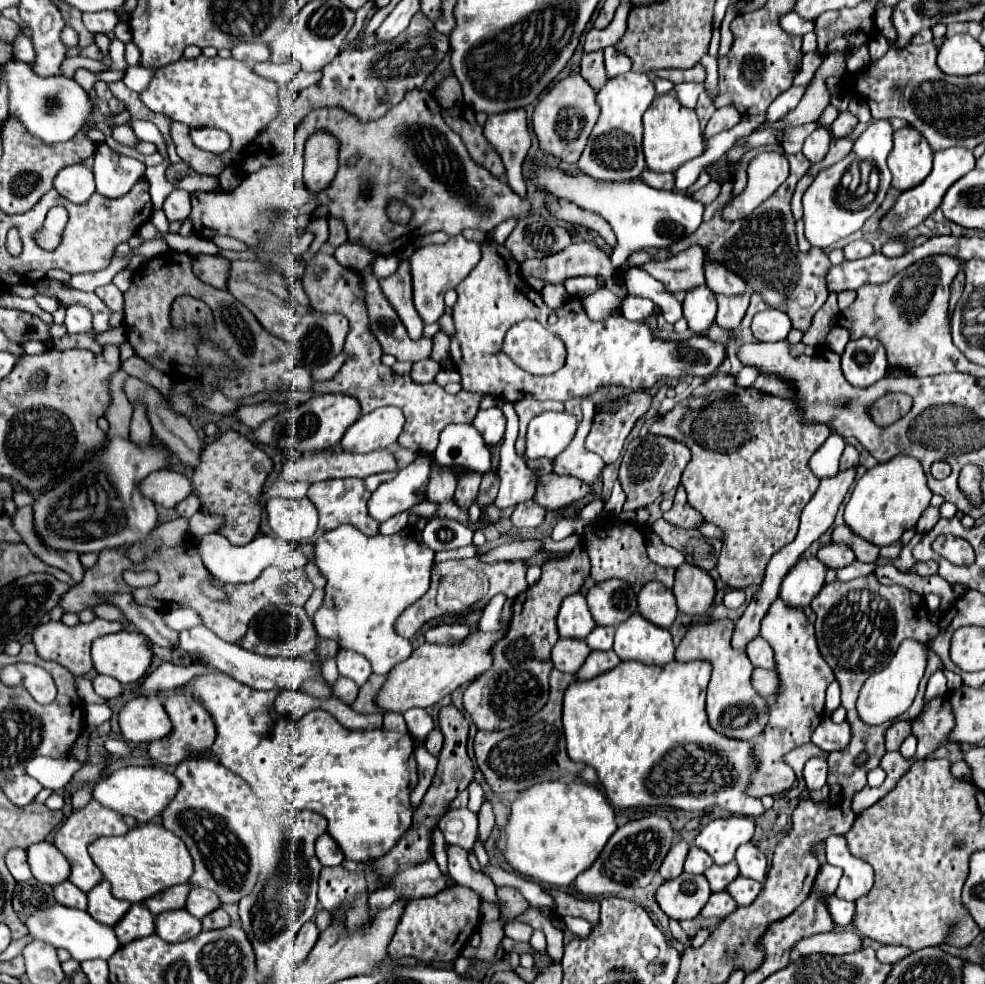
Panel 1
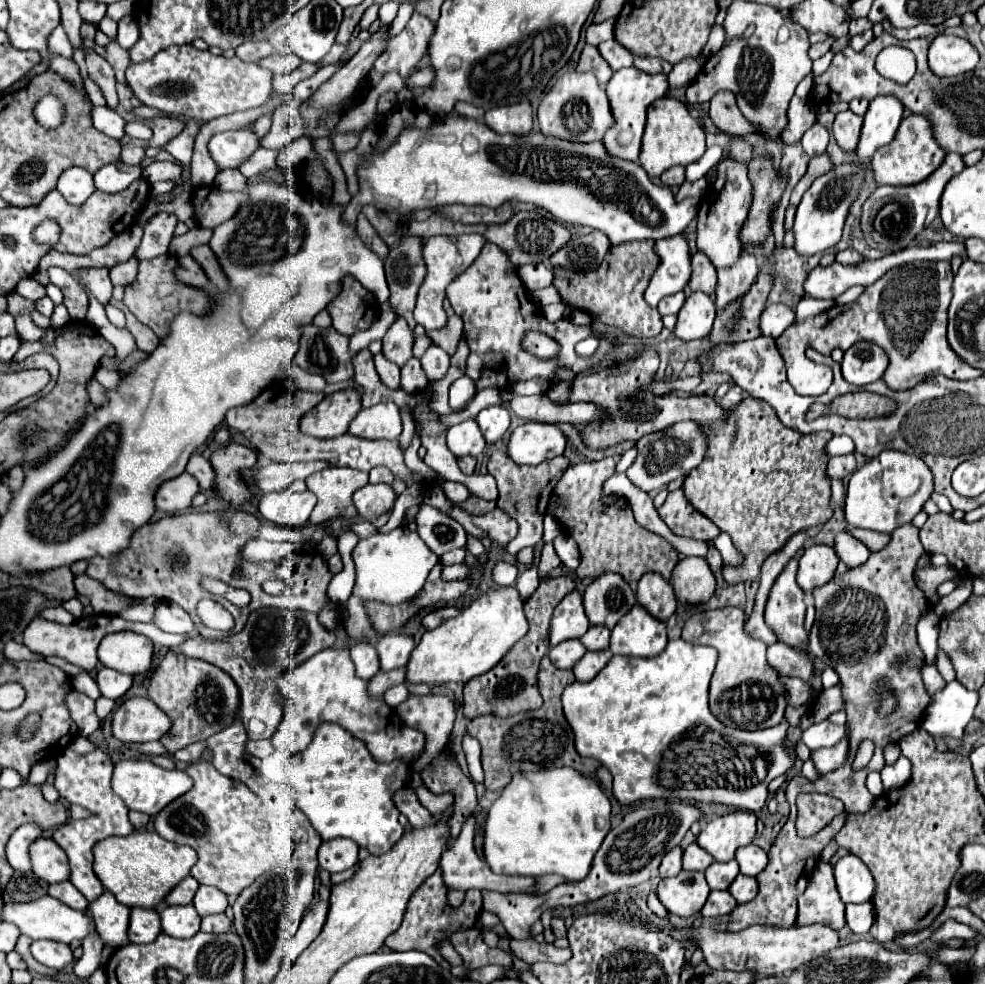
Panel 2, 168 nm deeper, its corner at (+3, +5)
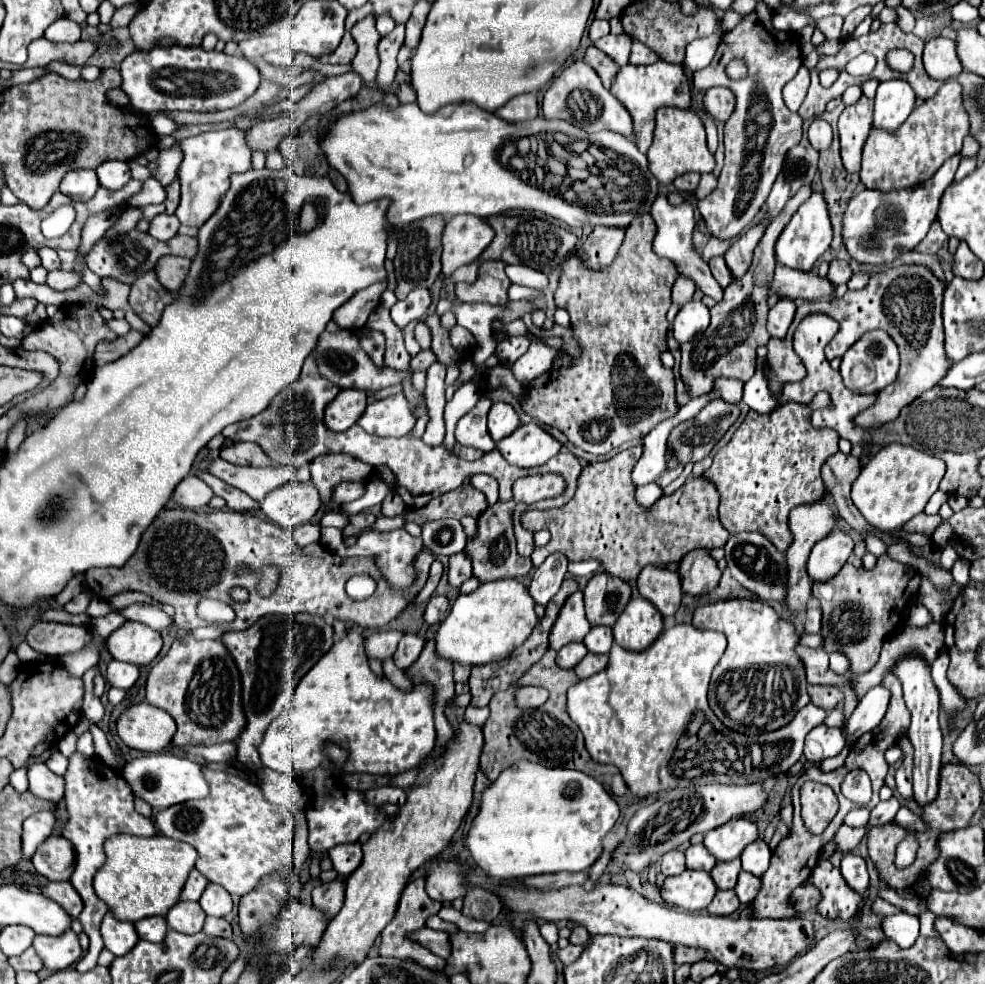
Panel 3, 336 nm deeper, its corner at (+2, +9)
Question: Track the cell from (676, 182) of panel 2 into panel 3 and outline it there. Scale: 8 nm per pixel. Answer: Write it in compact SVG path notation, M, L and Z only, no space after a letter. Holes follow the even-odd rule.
M685 173L685 175L679 175L675 181L673 181L673 187L677 189L677 191L685 191L685 193L689 193L689 191L693 191L697 185L699 185L699 173Z

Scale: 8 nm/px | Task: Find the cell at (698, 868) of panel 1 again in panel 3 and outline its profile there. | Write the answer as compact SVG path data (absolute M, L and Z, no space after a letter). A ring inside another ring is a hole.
M691 845L685 851L685 863L687 869L703 869L703 871L711 871L711 867L715 867L715 857L705 849L705 845Z

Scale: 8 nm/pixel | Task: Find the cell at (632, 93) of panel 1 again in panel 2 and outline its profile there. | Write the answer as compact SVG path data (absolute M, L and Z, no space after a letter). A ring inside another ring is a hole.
M636 67L630 69L620 69L612 75L612 79L606 85L606 95L612 105L612 113L616 117L616 125L604 135L604 143L610 155L620 157L620 159L630 159L638 161L640 155L640 143L642 143L642 133L646 125L646 109L656 101L662 99L668 93L668 77L664 73L648 75L644 71L638 71Z

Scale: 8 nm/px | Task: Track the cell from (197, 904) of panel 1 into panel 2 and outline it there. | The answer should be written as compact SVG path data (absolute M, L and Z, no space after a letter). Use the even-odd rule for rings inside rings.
M200 885L196 897L194 897L194 907L198 911L200 917L206 915L214 915L214 913L224 913L228 907L228 899L220 889L208 887L208 885Z

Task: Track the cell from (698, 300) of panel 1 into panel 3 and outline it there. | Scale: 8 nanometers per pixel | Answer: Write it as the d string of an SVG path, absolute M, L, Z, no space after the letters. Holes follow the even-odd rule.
M689 301L679 309L673 321L673 335L679 343L687 343L707 327L709 327L709 309L703 305L703 301Z

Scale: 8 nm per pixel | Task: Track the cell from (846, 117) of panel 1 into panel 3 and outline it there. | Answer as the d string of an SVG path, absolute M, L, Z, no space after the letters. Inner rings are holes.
M861 97L855 105L845 107L839 117L839 139L841 139L841 159L847 171L859 171L861 149L871 131L871 111L873 101Z

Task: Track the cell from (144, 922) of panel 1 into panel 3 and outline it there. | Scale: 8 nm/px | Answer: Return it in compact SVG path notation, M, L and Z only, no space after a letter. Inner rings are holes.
M145 917L145 919L139 919L135 923L135 929L137 929L137 935L139 939L145 939L145 941L163 941L165 939L165 933L167 933L167 923L165 923L165 917Z

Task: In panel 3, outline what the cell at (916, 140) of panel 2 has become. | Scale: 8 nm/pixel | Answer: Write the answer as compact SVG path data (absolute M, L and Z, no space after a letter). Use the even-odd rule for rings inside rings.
M955 79L943 83L935 97L923 101L907 121L895 131L875 131L871 129L867 143L863 147L861 183L867 189L905 189L931 179L945 159L959 153L963 139L969 135L969 119L961 101L961 87Z

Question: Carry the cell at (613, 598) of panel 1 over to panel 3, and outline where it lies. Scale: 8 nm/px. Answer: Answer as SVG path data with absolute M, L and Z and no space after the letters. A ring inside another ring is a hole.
M597 573L583 589L587 621L591 625L615 625L631 599L631 587L609 573Z

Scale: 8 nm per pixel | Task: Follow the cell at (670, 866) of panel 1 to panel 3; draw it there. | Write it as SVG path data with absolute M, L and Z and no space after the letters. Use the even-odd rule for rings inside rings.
M673 849L661 859L661 873L663 875L679 875L685 869L685 857L681 851Z

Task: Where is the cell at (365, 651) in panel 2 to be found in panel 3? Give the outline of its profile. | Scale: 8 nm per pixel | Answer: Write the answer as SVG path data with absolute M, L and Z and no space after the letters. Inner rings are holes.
M383 631L383 633L373 633L365 637L365 653L369 659L379 659L385 661L395 653L395 647L399 643L403 633L399 631Z

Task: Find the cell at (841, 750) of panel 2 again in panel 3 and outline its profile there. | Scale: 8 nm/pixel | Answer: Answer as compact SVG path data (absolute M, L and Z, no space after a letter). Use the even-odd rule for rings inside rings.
M877 685L859 701L855 711L843 725L843 737L845 737L847 747L851 747L863 733L867 733L879 725L879 721L883 719L885 711L887 711L889 697L891 697L891 693L885 687Z

